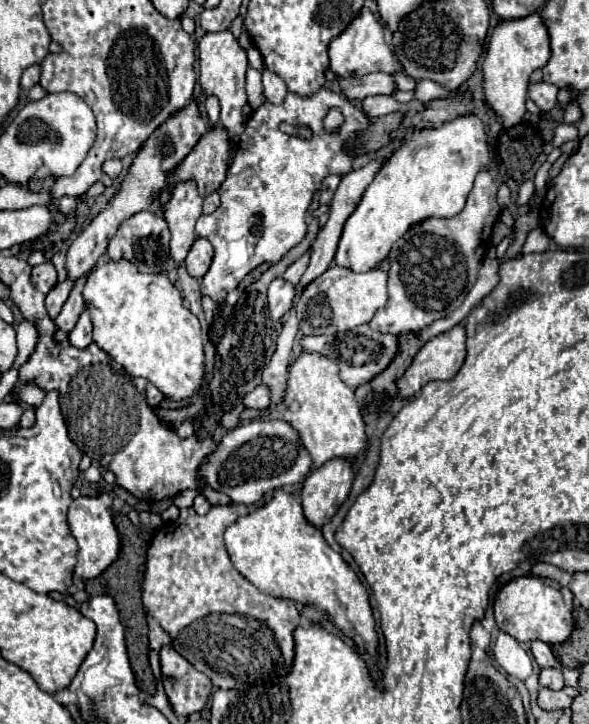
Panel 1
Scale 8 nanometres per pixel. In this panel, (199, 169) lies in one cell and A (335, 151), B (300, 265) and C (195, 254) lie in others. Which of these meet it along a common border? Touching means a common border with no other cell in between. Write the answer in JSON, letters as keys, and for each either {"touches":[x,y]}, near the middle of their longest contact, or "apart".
{"A":{"touches":[226,172]},"B":"apart","C":"apart"}

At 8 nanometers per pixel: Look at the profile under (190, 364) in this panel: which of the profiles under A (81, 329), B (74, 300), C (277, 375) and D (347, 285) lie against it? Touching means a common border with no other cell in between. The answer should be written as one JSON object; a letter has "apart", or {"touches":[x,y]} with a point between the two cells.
{"A":{"touches":[91,323]},"B":{"touches":[82,291]},"C":"apart","D":"apart"}

